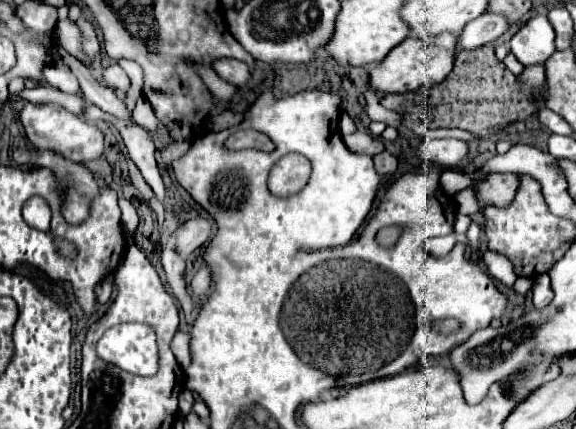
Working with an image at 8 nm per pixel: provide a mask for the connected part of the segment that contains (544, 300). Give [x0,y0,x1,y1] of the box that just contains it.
[532,273,552,309]

